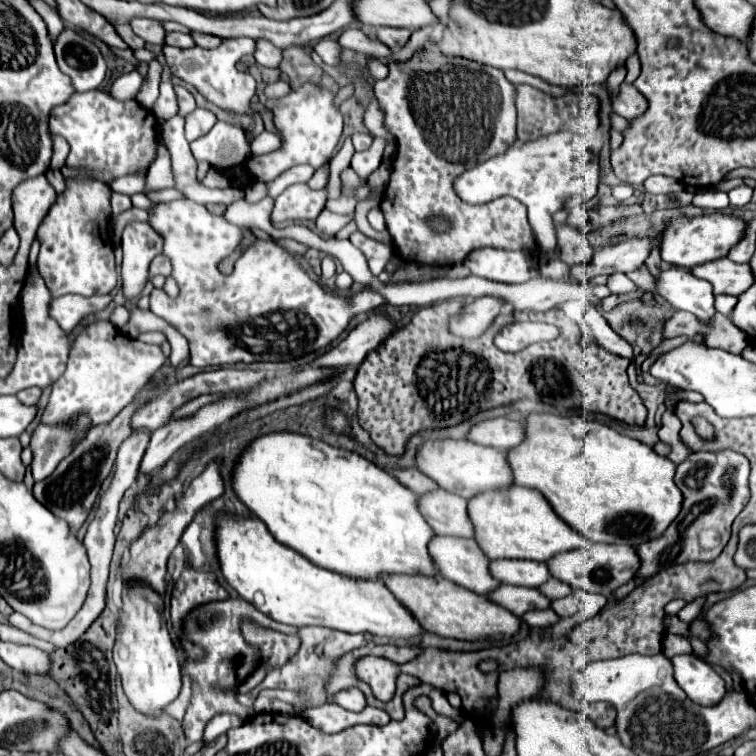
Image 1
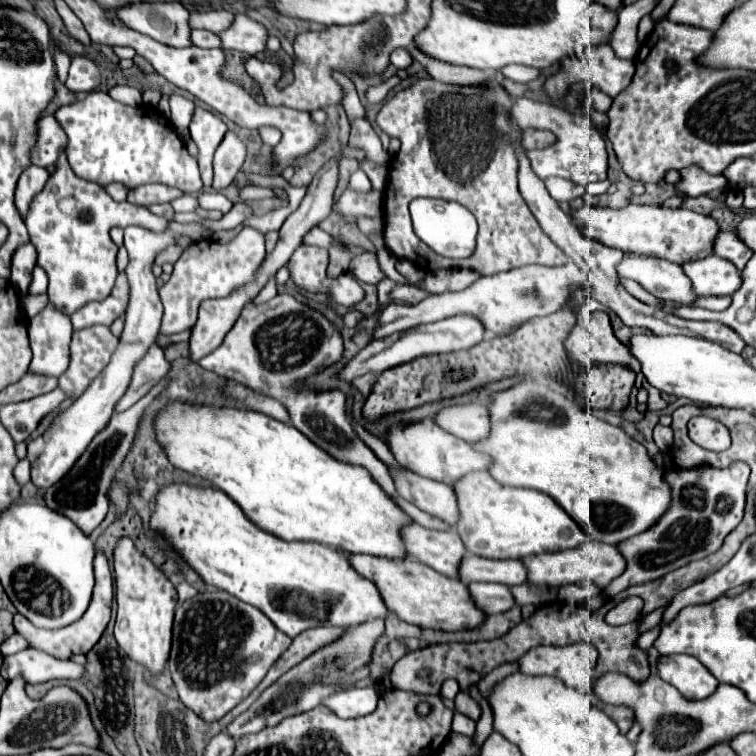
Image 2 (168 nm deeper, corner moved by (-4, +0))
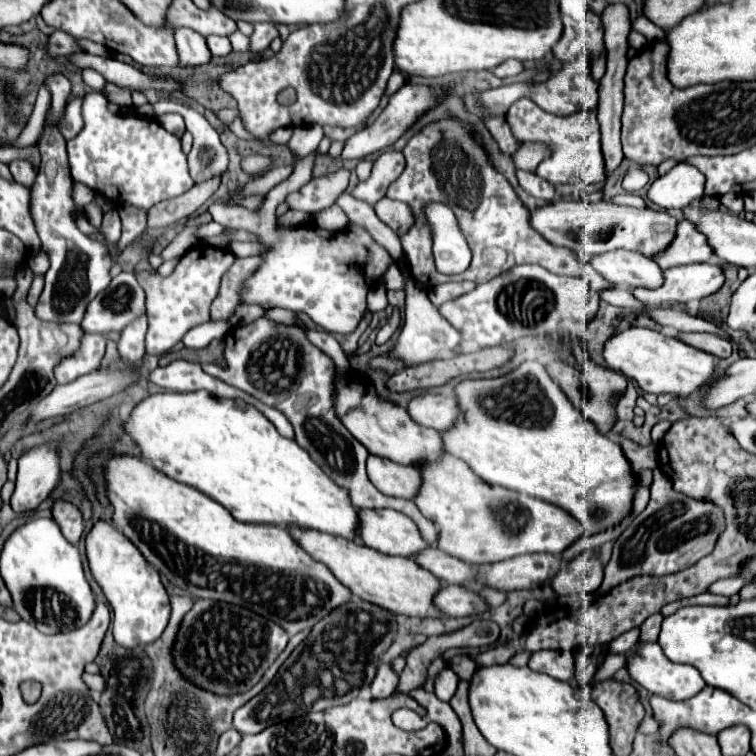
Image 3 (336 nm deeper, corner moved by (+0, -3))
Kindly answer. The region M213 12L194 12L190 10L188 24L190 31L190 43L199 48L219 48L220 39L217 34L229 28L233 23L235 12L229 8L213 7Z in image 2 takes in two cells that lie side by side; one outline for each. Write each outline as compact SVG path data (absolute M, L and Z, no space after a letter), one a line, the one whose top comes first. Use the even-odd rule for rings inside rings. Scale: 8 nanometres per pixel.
M213 7L213 12L194 12L194 9L190 10L188 24L191 30L203 29L210 30L214 34L223 32L226 28L229 28L233 23L235 12L229 8L222 9L221 7Z
M195 29L190 31L190 43L199 48L219 48L220 39L210 30Z

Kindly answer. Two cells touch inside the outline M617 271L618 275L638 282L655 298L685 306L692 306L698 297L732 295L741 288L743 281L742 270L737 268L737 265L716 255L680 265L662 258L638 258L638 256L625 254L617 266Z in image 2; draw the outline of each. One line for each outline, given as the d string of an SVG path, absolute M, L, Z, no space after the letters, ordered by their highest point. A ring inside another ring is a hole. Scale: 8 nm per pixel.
M625 254L617 266L617 271L618 275L635 280L649 294L665 302L692 306L698 300L698 294L693 290L691 279L687 277L680 264L674 264L674 262L668 262L662 258L638 258L638 256Z
M716 255L682 264L682 270L691 279L698 297L732 295L743 281L737 265Z

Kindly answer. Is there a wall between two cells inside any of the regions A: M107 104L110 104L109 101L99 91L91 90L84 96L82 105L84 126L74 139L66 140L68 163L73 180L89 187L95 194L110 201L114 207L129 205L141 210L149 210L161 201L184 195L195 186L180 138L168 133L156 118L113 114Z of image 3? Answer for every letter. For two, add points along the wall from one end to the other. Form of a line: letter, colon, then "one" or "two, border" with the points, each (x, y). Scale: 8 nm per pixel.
A: one

